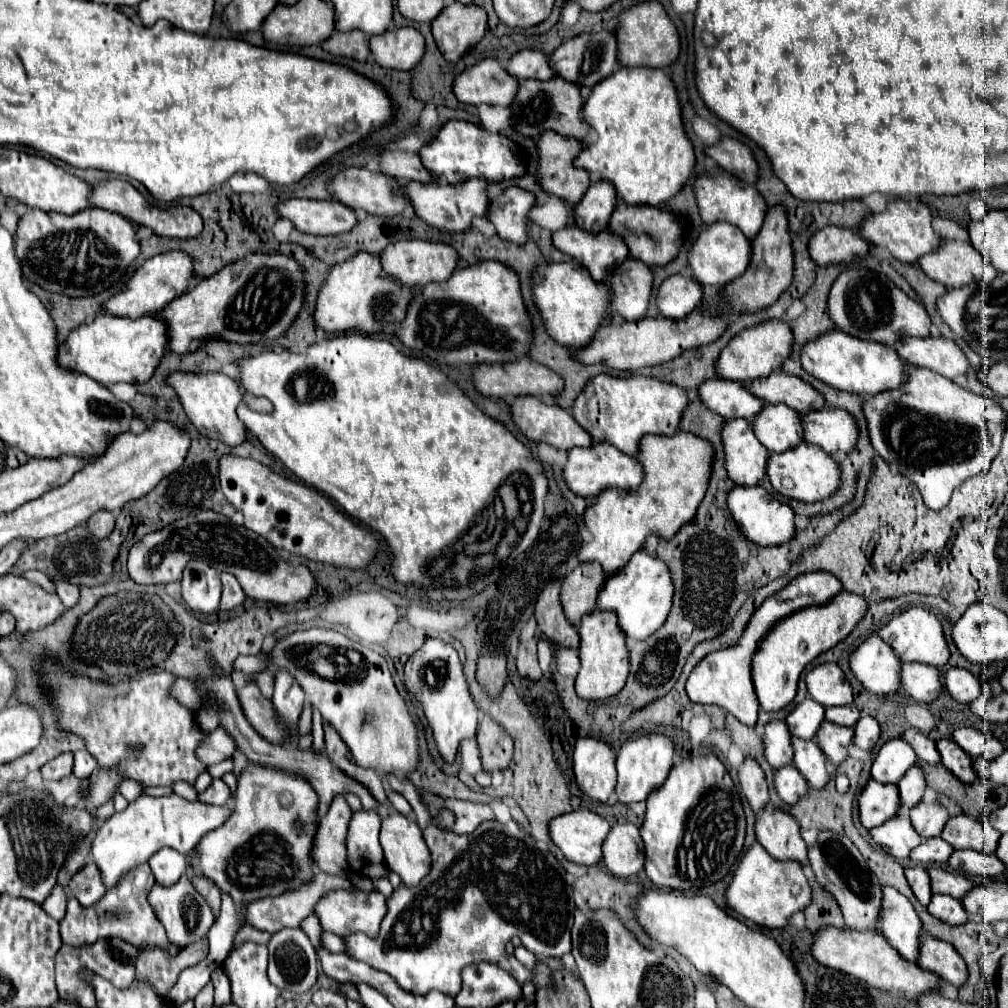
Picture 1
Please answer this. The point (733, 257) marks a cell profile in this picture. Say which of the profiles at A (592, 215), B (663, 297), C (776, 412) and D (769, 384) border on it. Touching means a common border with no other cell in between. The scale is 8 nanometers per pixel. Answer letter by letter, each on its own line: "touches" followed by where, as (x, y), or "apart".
A: apart
B: touches (696, 280)
C: apart
D: apart

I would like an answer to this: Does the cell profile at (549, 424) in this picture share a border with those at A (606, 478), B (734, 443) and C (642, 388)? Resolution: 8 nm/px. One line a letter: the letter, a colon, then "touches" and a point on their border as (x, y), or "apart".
A: touches (579, 446)
B: apart
C: touches (581, 427)

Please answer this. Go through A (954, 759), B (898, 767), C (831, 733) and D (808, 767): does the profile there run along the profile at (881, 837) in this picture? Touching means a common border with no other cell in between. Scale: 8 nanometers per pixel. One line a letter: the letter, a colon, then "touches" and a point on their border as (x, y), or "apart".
A: apart
B: apart
C: apart
D: apart

